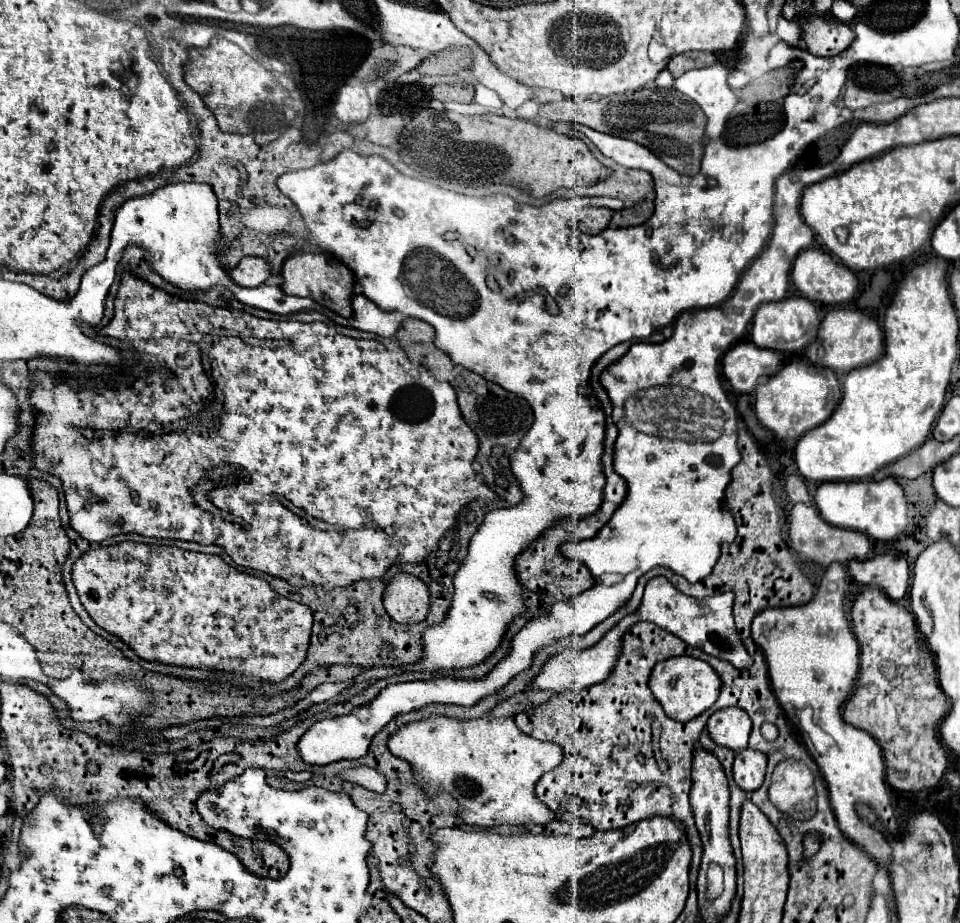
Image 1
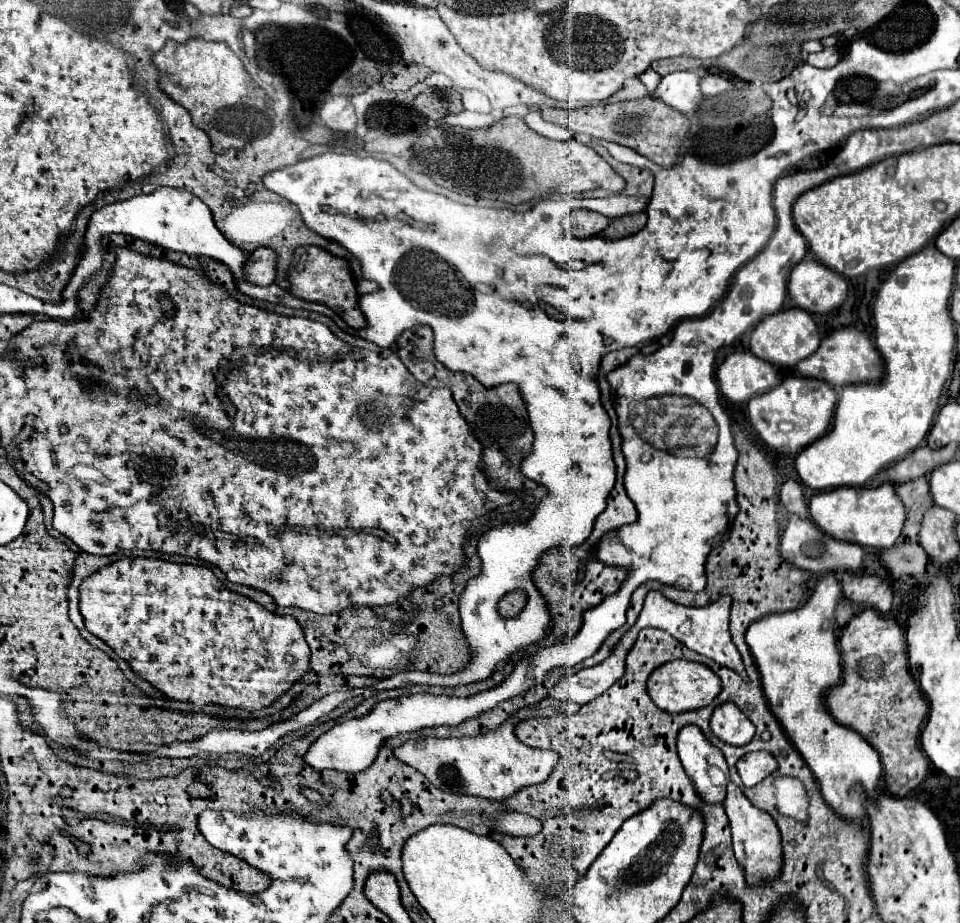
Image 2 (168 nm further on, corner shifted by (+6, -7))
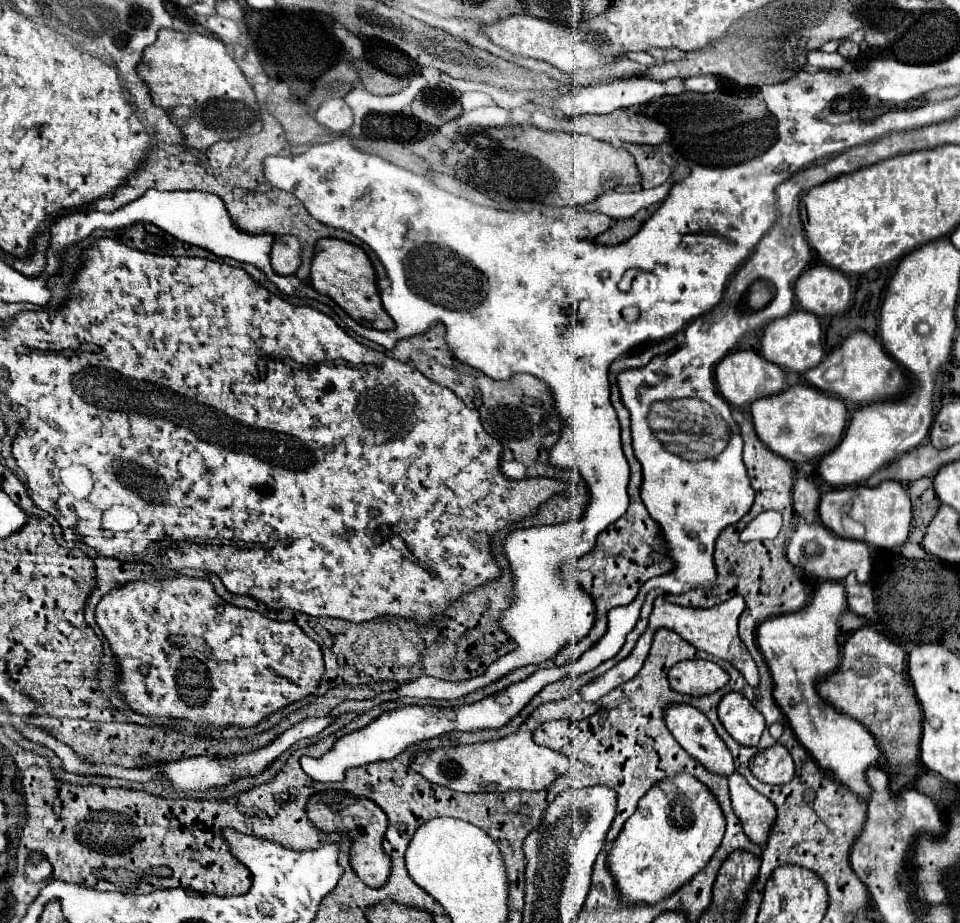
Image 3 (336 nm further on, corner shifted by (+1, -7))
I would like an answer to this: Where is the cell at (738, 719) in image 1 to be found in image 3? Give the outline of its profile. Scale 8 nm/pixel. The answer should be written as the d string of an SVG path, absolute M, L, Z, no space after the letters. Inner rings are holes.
M727 693L719 701L717 711L719 721L737 743L747 747L755 747L759 743L765 719L741 693Z

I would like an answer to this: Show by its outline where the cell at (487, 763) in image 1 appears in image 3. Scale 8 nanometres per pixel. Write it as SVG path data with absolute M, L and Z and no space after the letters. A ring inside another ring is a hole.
M573 697L543 703L529 715L529 719L515 733L507 737L485 741L485 743L473 743L473 745L437 747L433 751L427 751L423 757L413 757L411 767L431 783L463 793L465 791L511 791L511 789L541 791L547 789L555 781L555 777L563 775L569 769L569 761L563 753L557 753L547 747L539 747L533 741L533 729L545 721L561 719L561 717L581 721L593 715L597 709L599 709L597 703L577 701Z

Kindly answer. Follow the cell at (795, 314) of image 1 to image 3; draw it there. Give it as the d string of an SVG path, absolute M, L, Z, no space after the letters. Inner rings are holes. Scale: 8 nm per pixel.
M793 311L783 319L771 321L761 337L761 353L767 361L795 373L805 373L807 369L819 365L823 359L823 343L821 343L821 325L819 319L807 311Z

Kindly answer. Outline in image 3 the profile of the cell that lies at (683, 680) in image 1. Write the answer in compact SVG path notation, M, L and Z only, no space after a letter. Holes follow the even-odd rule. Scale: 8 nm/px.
M693 659L693 661L679 661L675 667L671 667L669 675L669 687L683 695L711 695L719 691L723 685L727 685L729 675L713 661Z

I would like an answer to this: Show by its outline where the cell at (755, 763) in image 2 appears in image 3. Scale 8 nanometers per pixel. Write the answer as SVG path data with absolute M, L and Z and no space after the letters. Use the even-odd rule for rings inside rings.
M779 743L765 751L759 751L751 759L749 769L761 783L769 783L769 785L785 785L795 775L793 759L789 751L783 749Z

